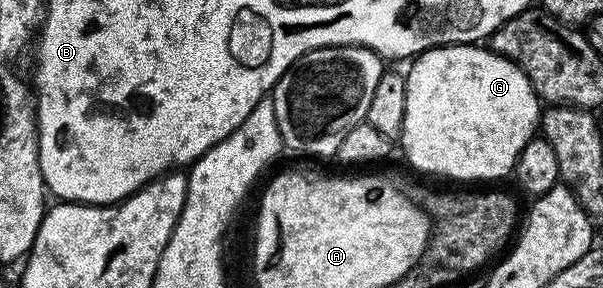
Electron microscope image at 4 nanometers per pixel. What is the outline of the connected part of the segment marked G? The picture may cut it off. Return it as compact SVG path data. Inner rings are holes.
M481 44L436 46L424 50L408 63L407 112L399 146L405 149L405 158L425 174L438 174L441 178L454 178L457 182L493 182L496 178L509 178L519 152L538 133L542 103L533 85L527 80L516 62Z

